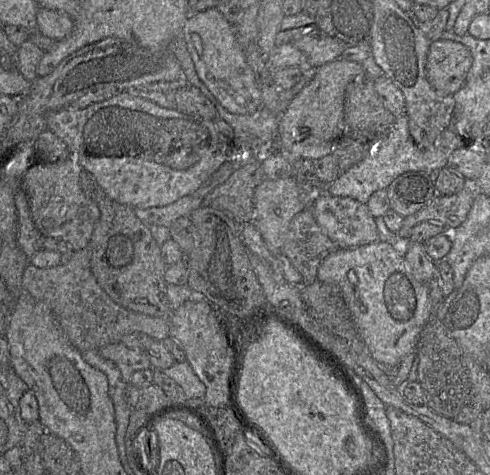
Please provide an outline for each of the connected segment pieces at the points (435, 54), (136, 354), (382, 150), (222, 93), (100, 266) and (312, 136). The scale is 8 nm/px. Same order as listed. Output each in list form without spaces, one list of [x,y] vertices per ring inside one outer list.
[[[434,40],[427,53],[427,79],[439,94],[453,95],[467,81],[472,62],[472,54],[465,45],[452,40]]]
[[[122,342],[105,345],[99,352],[103,358],[116,364],[127,384],[135,371],[152,368],[144,351],[128,348]]]
[[[404,112],[396,116],[388,135],[381,141],[372,143],[366,157],[327,185],[325,193],[336,197],[350,197],[366,204],[374,192],[386,189],[398,176],[406,172],[435,175],[437,171],[447,166],[448,158],[453,151],[443,147],[441,141],[436,141],[433,149],[420,150],[410,135],[408,117]]]
[[[217,8],[192,13],[184,24],[181,37],[186,43],[200,80],[227,111],[245,115],[262,107],[261,92],[254,72],[246,62],[245,51],[236,40],[232,24]]]
[[[84,169],[80,173],[80,185],[100,210],[100,218],[88,244],[91,271],[98,284],[115,303],[125,309],[169,319],[172,308],[167,296],[168,284],[164,278],[168,266],[149,228],[136,216],[134,208],[110,199],[94,176]]]
[[[341,58],[318,67],[313,79],[291,100],[280,116],[277,147],[273,152],[291,159],[313,161],[331,154],[343,131],[346,87],[357,75],[364,72],[360,63]]]

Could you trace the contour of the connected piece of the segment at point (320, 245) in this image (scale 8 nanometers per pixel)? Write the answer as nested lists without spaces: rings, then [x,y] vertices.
[[[305,209],[290,222],[282,253],[301,274],[302,285],[308,286],[317,280],[321,262],[338,249],[322,232],[311,209]]]

